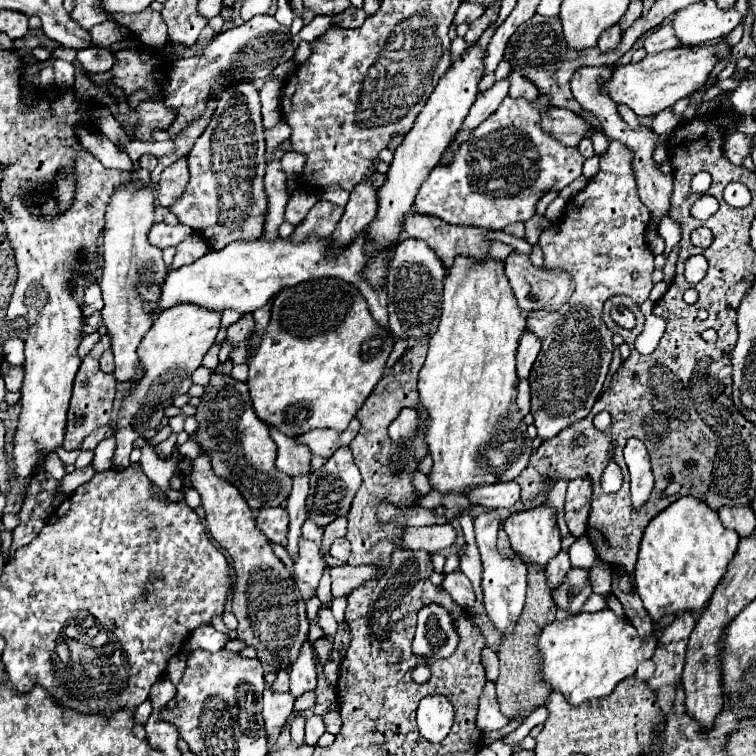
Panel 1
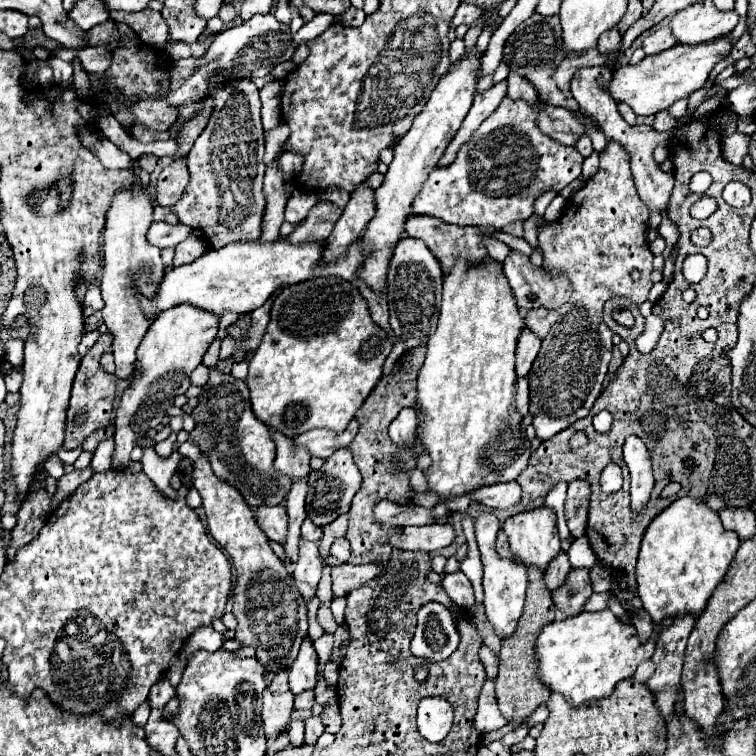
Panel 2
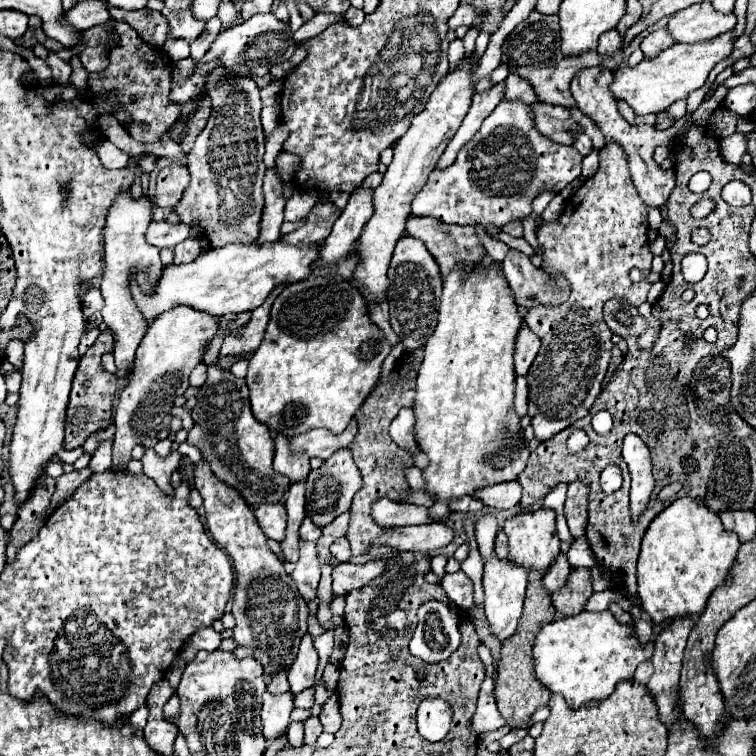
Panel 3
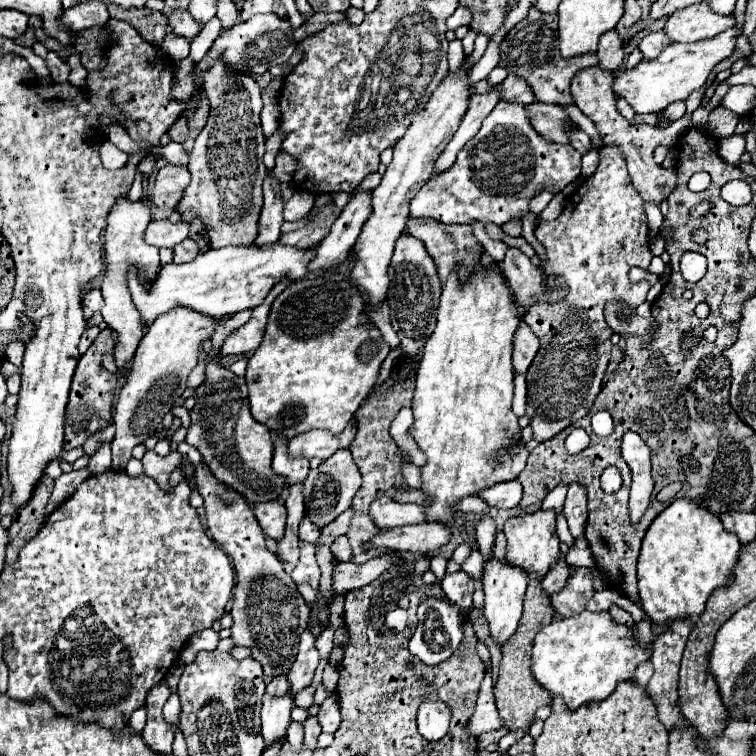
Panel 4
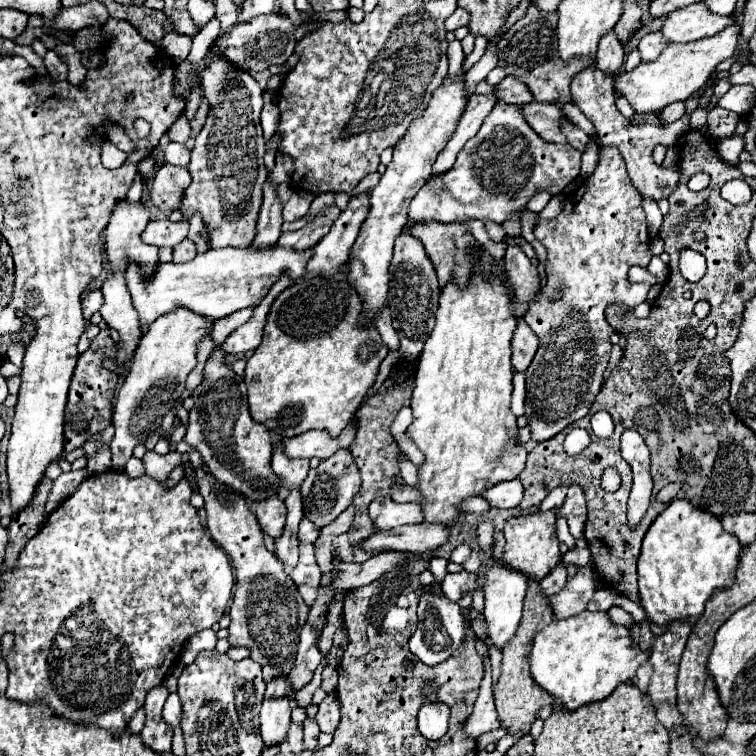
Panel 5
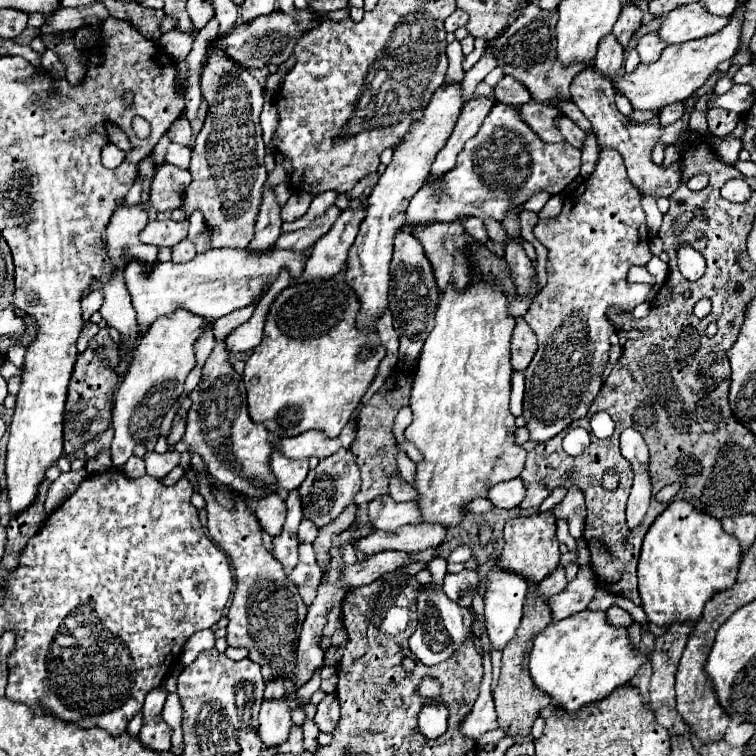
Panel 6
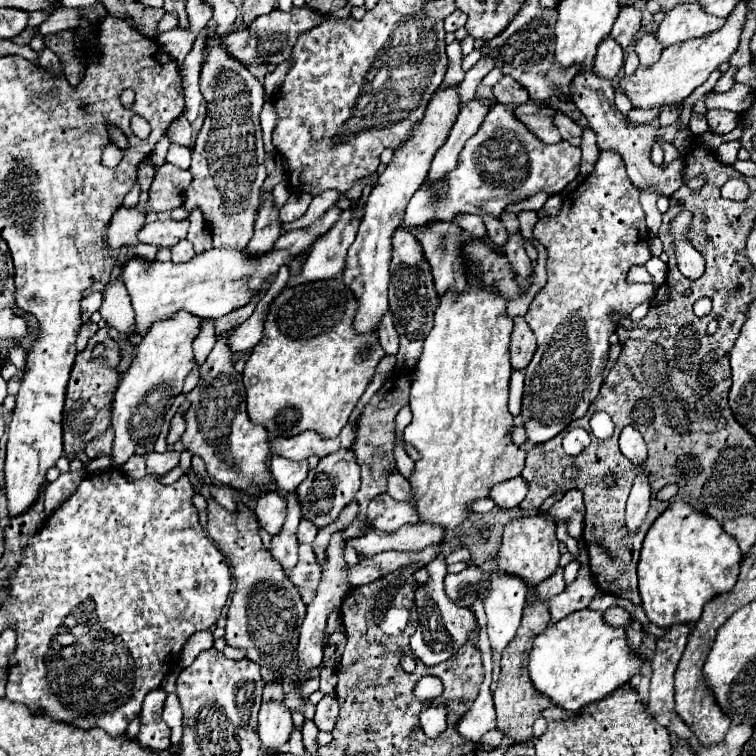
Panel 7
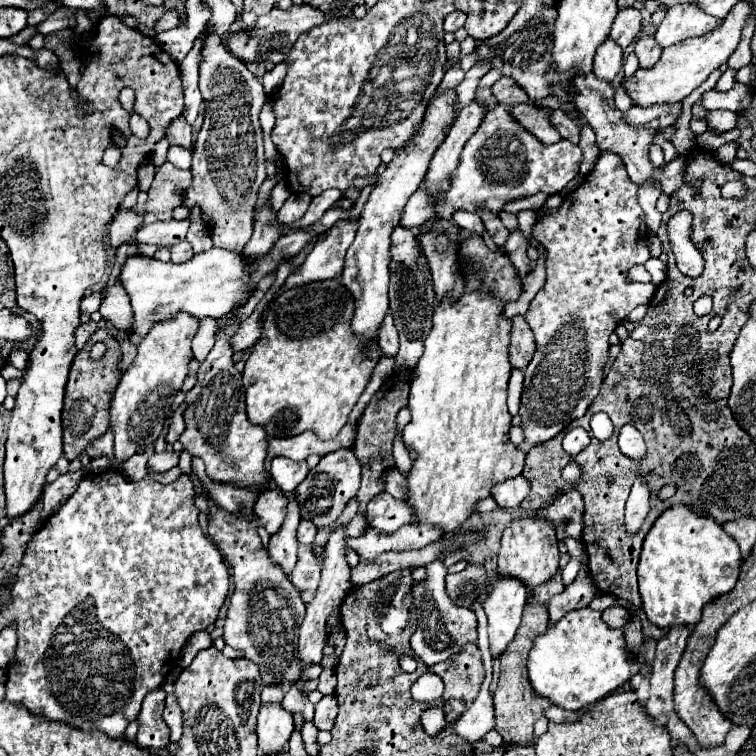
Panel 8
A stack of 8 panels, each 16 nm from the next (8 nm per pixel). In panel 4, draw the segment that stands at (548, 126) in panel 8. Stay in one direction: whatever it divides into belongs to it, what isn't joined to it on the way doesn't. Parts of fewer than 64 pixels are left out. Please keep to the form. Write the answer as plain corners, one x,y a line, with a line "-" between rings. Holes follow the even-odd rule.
534,102
528,106
528,114
532,120
532,126
548,140
552,142
560,142
560,144
570,144
570,138
566,134
566,128
578,128
570,116
566,114
566,110
562,106
556,104
542,104
542,102

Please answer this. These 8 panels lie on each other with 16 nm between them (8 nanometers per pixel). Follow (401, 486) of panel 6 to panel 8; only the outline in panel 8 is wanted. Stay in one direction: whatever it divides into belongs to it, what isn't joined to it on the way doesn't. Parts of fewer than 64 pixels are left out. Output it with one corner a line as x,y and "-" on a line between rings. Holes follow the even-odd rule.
398,468
390,470
385,477
385,491
396,500
404,500
407,496
407,483

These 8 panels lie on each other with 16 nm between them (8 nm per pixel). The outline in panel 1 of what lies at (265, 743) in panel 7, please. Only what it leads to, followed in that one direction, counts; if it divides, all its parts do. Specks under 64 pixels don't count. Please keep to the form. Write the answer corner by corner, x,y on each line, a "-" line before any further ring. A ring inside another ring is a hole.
266,668
264,680
266,680
266,688
264,688
262,716
264,716
264,722
266,722
266,732
272,734
276,728
284,726
286,720
290,718
292,708
294,708
294,696
290,692
280,694
280,692
270,690
272,682
276,680
276,670
274,668

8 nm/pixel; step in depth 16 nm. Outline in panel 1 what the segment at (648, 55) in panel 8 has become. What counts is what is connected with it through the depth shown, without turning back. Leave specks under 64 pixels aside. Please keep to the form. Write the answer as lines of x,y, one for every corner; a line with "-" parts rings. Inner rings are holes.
664,24
660,26
658,30
654,30
652,34
648,34
646,42
644,42
644,50
648,54
652,52
662,52
662,50
672,50
672,48
678,48
682,46
680,40
676,40
678,36
674,34
674,28
672,24

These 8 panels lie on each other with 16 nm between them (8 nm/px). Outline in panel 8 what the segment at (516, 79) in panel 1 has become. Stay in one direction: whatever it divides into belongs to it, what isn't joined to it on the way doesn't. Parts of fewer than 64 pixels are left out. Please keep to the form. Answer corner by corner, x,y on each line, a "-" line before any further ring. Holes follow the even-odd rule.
502,76
494,86
492,86
492,92
496,96
496,100
508,108
516,106
516,104
522,104
522,102
528,102
528,94
508,76

